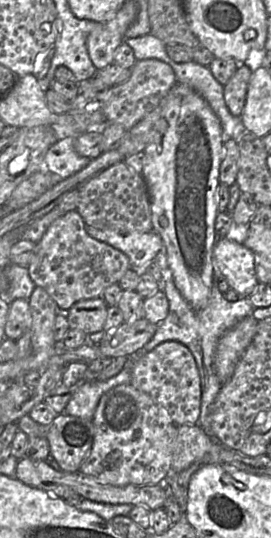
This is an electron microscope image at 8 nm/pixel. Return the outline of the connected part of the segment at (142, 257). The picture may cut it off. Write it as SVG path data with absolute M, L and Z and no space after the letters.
M86 225L86 232L94 239L125 253L134 270L143 270L147 263L154 260L158 252L164 248L161 236L154 230L120 234Z

